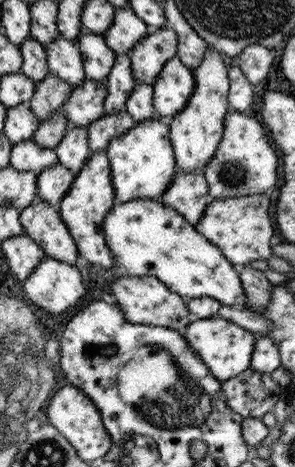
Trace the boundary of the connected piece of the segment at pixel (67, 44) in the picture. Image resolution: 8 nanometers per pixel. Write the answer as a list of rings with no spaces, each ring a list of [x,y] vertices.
[[[56,37],[44,48],[48,74],[63,80],[71,88],[80,86],[85,79],[83,62],[74,42]]]

